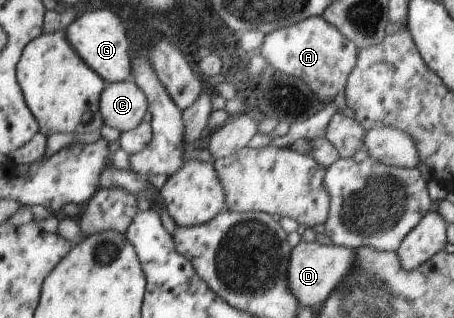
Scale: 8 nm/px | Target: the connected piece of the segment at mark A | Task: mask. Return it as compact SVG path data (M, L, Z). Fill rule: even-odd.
M322 16L309 17L300 23L290 24L288 27L282 27L265 34L260 45L260 55L266 59L270 68L299 79L308 85L316 93L316 97L320 99L323 106L334 101L339 93L346 93L346 82L358 61L357 47L353 40L346 39L341 31L330 25Z

